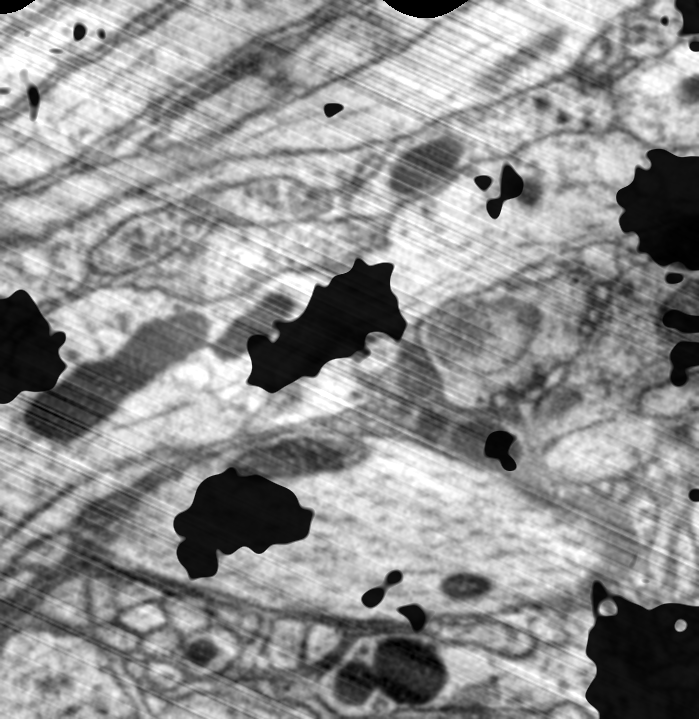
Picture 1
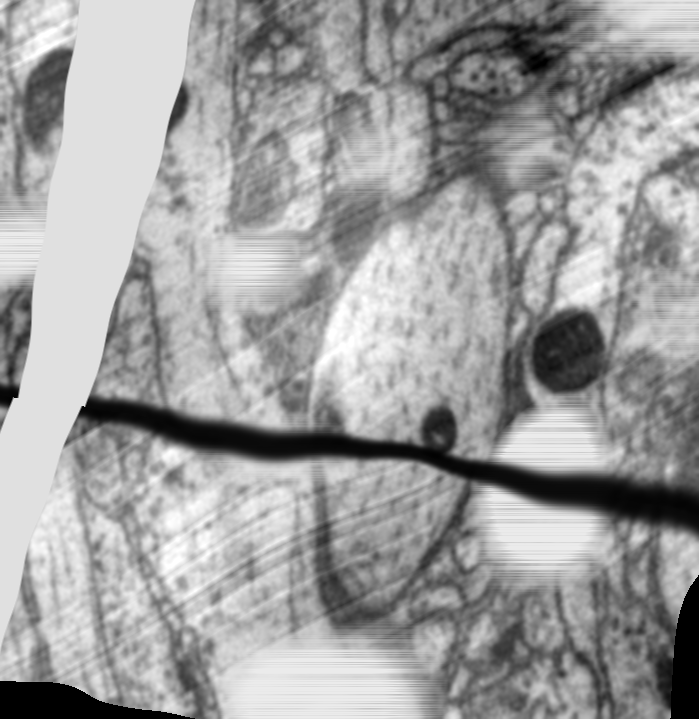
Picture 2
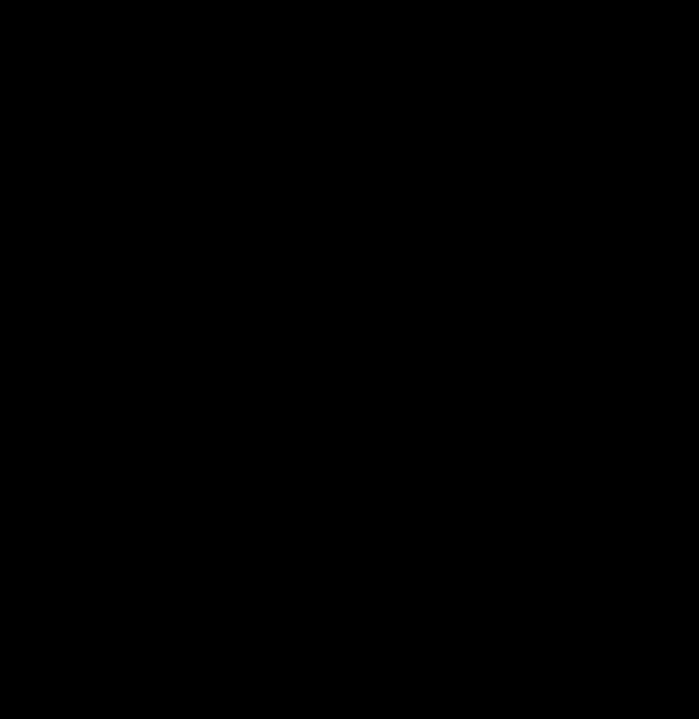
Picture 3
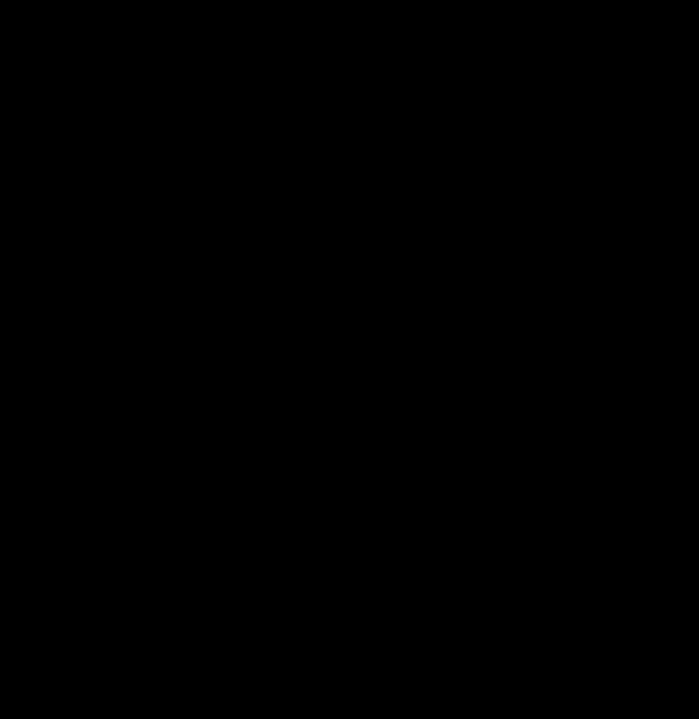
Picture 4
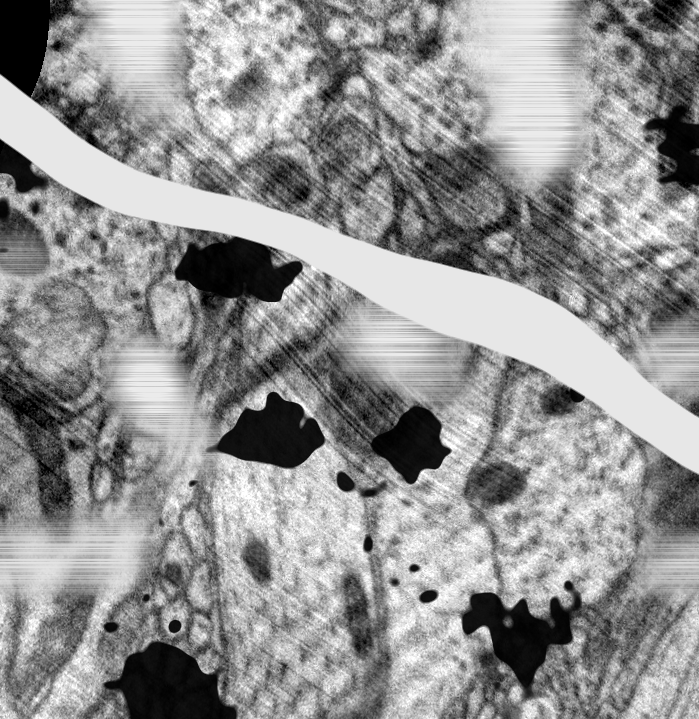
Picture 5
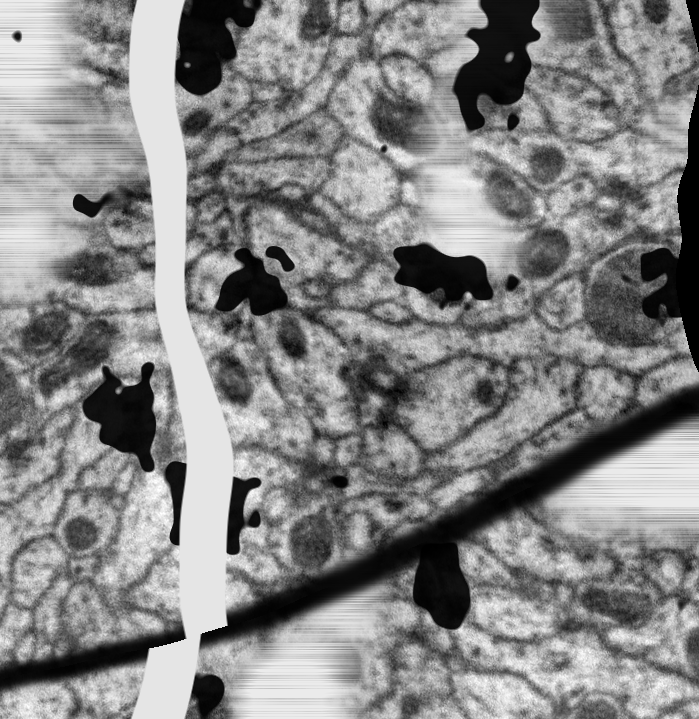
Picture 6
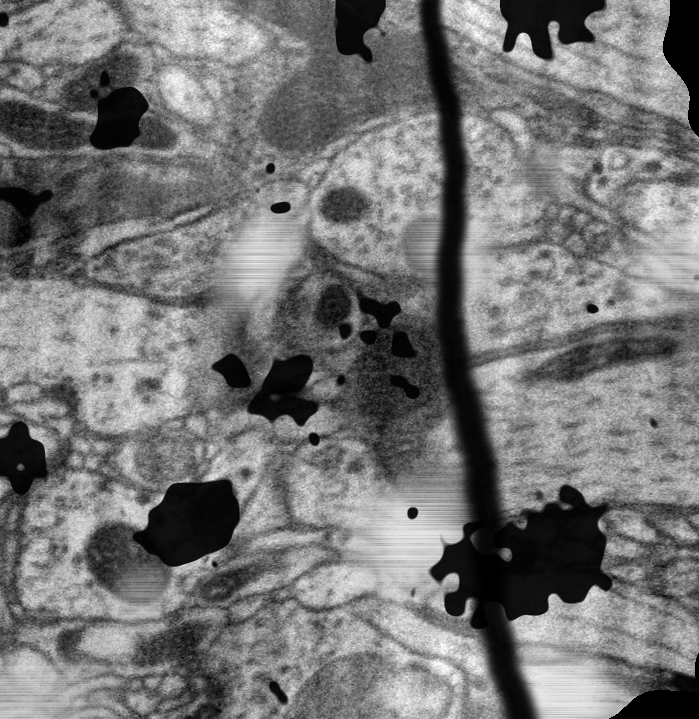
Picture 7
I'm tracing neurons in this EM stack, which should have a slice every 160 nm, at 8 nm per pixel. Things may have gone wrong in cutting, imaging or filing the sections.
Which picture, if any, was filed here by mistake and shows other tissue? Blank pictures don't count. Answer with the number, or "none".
6

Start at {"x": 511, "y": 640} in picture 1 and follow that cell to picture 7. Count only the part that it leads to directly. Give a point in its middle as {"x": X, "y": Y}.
{"x": 335, "y": 584}

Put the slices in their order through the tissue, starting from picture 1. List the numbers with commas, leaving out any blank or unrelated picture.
1, 2, 5, 7

